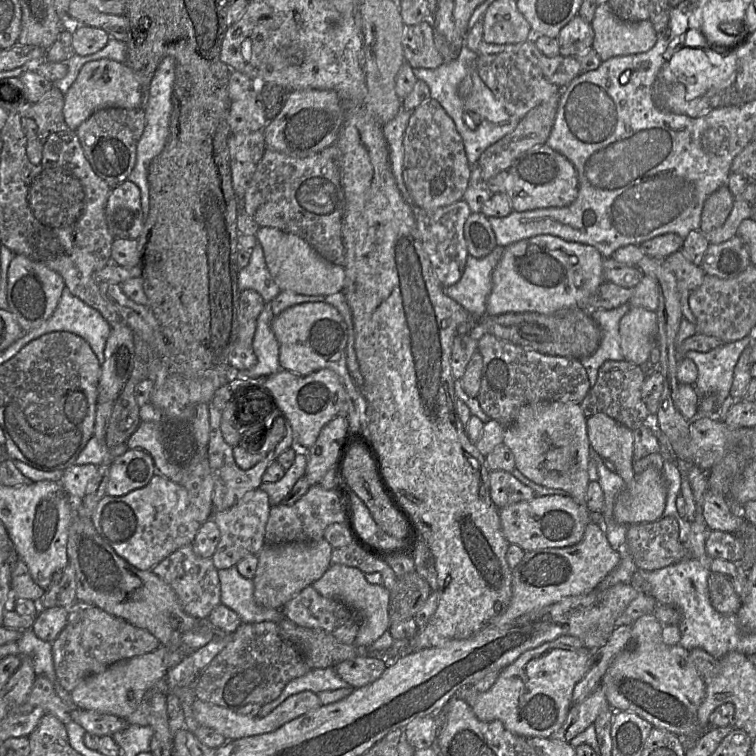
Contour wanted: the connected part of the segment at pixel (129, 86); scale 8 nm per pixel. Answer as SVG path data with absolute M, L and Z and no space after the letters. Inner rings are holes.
M99 59L86 63L76 80L64 94L63 116L71 130L77 128L94 112L105 108L144 110L144 95L140 84L126 63L111 59Z

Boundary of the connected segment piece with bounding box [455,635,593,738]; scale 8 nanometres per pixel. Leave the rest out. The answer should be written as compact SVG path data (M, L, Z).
M563 635L523 652L499 672L489 690L478 693L472 685L464 686L455 696L464 699L481 721L500 720L522 737L550 738L567 717L574 687L588 671L592 653L580 638Z

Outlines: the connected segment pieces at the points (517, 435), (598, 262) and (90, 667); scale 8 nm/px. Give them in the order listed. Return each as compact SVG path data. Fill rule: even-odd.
M540 401L522 406L514 421L505 427L503 445L512 451L516 469L526 478L547 488L565 490L576 502L586 506L591 447L587 417L580 404Z
M538 235L504 247L492 273L492 290L486 314L510 312L551 314L568 308L587 307L588 299L604 282L604 257L593 246L568 242L551 235Z
M83 606L75 609L78 609L81 617L67 623L52 642L51 650L56 680L69 693L87 677L103 672L121 660L152 652L161 645L147 630L137 628L98 607Z

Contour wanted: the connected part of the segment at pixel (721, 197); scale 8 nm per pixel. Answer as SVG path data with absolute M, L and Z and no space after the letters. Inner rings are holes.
M728 185L721 186L705 201L701 214L700 231L708 235L722 226L727 220L734 205L734 196Z

